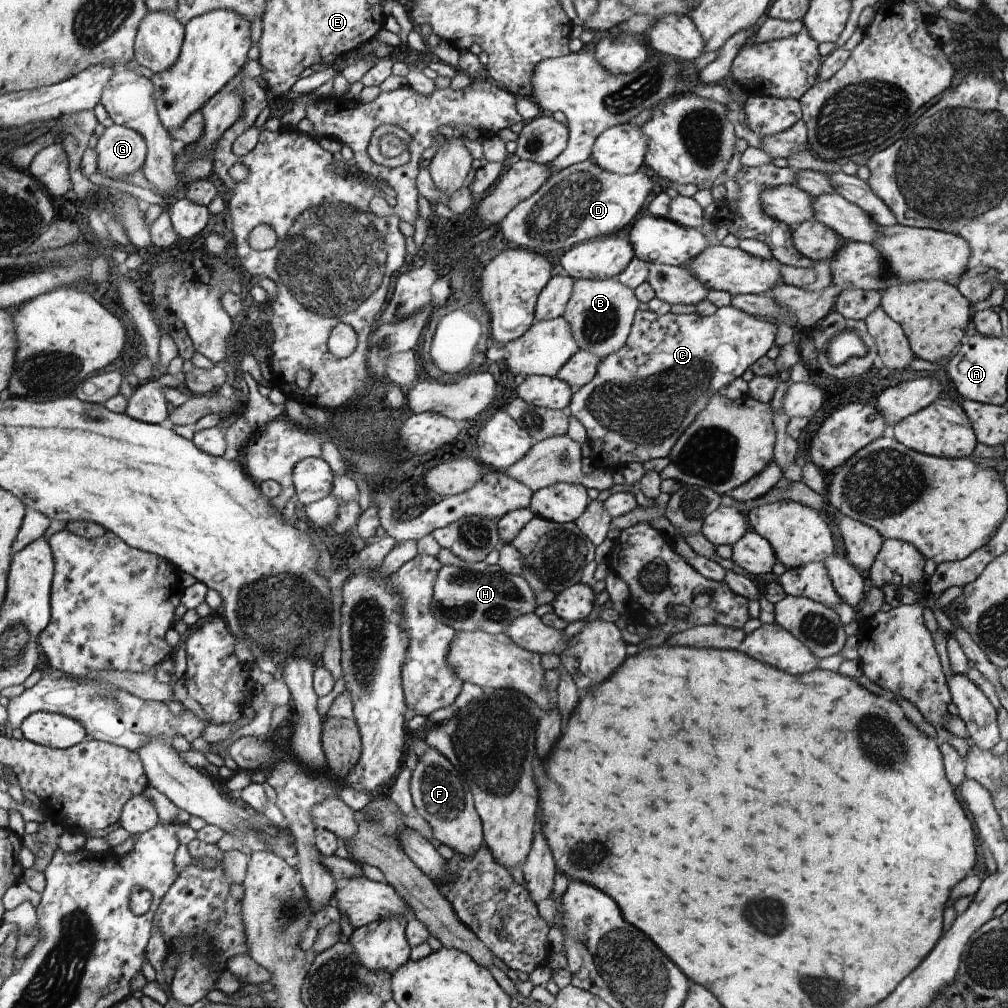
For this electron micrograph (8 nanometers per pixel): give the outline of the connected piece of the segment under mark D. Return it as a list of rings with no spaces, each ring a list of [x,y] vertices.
[[[590,160],[582,161],[550,175],[538,191],[515,206],[500,222],[502,236],[504,236],[504,242],[512,249],[537,250],[540,254],[568,250],[588,239],[614,235],[624,226],[628,226],[644,206],[650,192],[652,192],[652,180],[642,172],[619,175],[604,170]]]

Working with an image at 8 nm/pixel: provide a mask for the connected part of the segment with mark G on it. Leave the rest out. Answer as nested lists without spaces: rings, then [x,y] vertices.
[[[124,125],[106,128],[95,150],[98,154],[97,170],[100,172],[134,174],[146,164],[146,139]]]

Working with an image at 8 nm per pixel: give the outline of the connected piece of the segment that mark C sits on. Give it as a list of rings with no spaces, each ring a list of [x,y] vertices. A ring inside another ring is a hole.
[[[730,304],[718,307],[711,316],[697,313],[677,315],[674,312],[658,316],[649,310],[638,309],[626,344],[602,359],[595,377],[582,389],[574,391],[569,405],[568,414],[579,420],[586,429],[589,443],[594,447],[593,458],[597,467],[614,472],[624,468],[629,462],[643,464],[652,458],[668,456],[675,442],[706,408],[710,397],[726,388],[730,382],[751,368],[753,362],[766,355],[775,344],[777,330],[776,324],[758,320]],[[606,434],[624,438],[626,448],[620,450],[620,456],[606,456]]]

